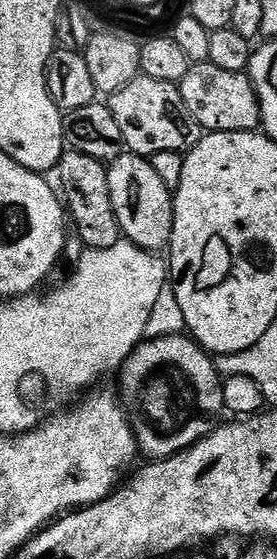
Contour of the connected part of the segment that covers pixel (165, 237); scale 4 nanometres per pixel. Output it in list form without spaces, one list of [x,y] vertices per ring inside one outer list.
[[[125,152],[110,163],[108,174],[110,200],[124,239],[142,250],[159,252],[161,248],[166,249],[172,236],[174,195],[154,172],[150,159]]]

